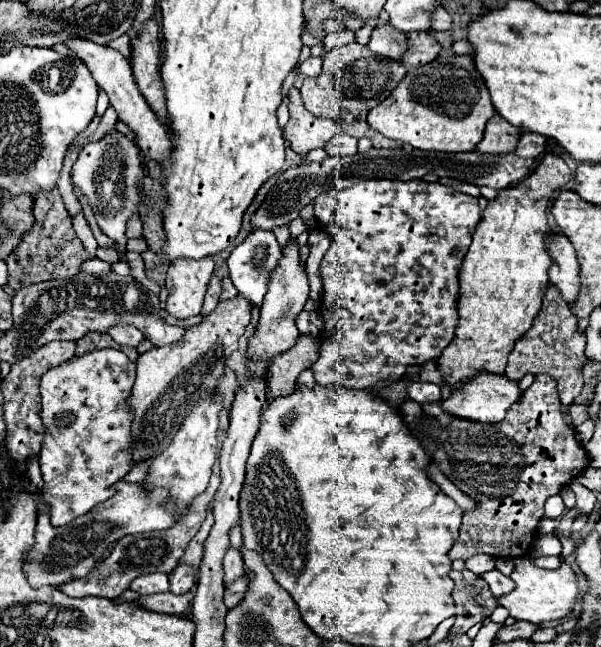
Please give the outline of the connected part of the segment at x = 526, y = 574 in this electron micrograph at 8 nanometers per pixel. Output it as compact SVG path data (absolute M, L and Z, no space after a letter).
M527 556L515 558L515 570L511 574L511 580L515 582L513 592L499 596L495 600L497 600L497 606L507 608L509 616L515 620L525 620L525 622L533 622L533 624L561 620L571 612L571 608L579 596L577 578L567 564L561 564L561 568L557 568L557 570L543 570L543 568L535 566Z

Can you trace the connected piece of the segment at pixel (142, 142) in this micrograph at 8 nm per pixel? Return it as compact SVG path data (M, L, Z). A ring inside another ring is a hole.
M81 38L79 40L69 40L67 46L79 58L83 58L83 62L91 70L97 86L107 92L109 104L115 108L115 112L119 114L119 118L133 130L141 152L159 162L159 158L163 158L163 154L167 154L167 130L163 130L163 124L159 122L159 118L155 118L155 112L147 106L143 94L139 92L137 82L135 82L135 76L131 74L129 60L123 58L117 50L113 50L109 46L99 46L95 42L81 40Z

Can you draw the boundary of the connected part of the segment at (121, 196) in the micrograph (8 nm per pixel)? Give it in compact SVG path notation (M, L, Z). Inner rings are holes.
M113 130L113 134L105 136L95 144L87 144L71 170L71 178L79 186L79 190L87 196L99 228L121 248L125 248L127 244L127 236L125 236L127 218L133 212L137 212L137 204L139 204L137 182L141 180L141 176L143 170L141 170L139 148L133 144L131 138L123 136L117 130ZM115 160L119 164L115 164Z

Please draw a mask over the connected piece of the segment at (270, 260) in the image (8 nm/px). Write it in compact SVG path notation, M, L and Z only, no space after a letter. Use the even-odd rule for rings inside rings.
M253 230L229 256L227 266L229 266L229 276L239 290L241 296L249 298L257 308L263 304L263 296L267 294L267 282L271 276L271 270L275 268L275 262L281 258L281 246L271 230Z

